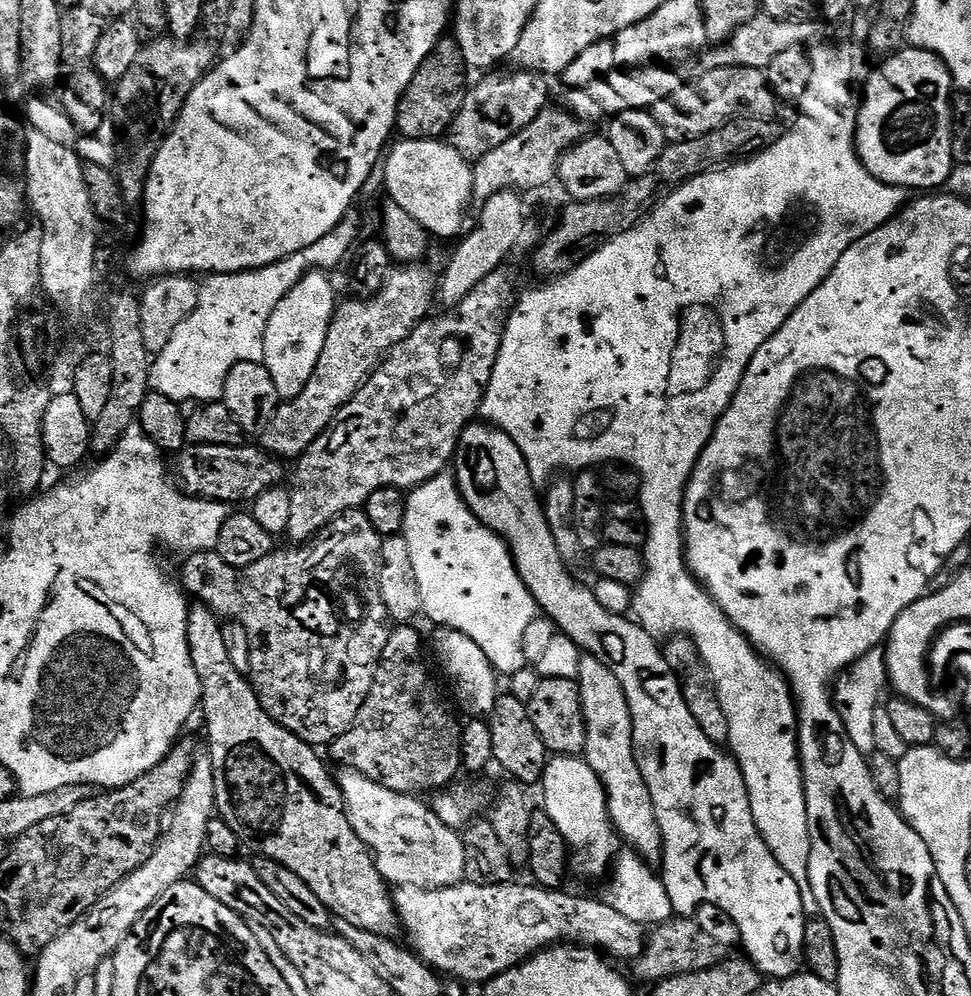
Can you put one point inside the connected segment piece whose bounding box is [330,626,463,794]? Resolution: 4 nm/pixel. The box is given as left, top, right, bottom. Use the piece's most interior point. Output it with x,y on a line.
405,738

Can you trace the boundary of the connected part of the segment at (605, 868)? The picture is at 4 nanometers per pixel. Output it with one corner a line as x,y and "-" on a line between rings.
556,756
549,759
547,768
544,769
542,789
544,788
544,804
542,811
558,826
562,838
570,849
570,868
573,873
580,876
609,875
610,869
618,855
618,837
616,829
612,827
612,819
608,813
608,799
604,793
602,782
594,770
590,770
588,761
580,756

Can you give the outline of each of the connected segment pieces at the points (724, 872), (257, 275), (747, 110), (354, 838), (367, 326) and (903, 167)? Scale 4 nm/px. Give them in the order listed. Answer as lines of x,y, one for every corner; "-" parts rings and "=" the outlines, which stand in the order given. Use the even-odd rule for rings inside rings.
473,422
465,428
464,433
460,436
460,442
456,449
454,457
454,479
460,493
464,495
464,501
468,504
468,509
476,515
491,532
497,532
504,543
507,544
512,557
516,563
518,574
522,578
522,582
526,586
526,590
530,590
530,594
536,600
537,609
547,619
551,620
553,625
561,633
564,632
583,650
587,655
605,660
614,670
614,678
618,678
618,682
622,682
622,690
626,690
626,702
630,706
630,718
634,726
634,754
638,758
638,766
642,770
642,778
646,778
646,786
650,786
650,798
654,798
654,814
658,818
658,826
662,826
662,842
664,843
664,854
662,857
662,879
666,886
666,894
670,894
670,902
672,903
672,911
677,917
688,918
693,915
692,911
699,906
700,903
713,904
716,908
721,908
730,919
736,923
736,928
740,931
740,940
744,943
747,959
755,964
756,969
765,977
785,980
788,976
795,976
801,971
804,964
804,925
806,923
806,913
802,906
802,894
798,890
798,882
794,882
794,878
790,878
790,874
786,874
786,870
782,870
782,866
778,866
778,862
774,858
774,854
766,846
766,842
762,838
762,834
758,830
758,826
754,822
754,814
750,810
750,798
748,797
748,787
744,781
744,775
740,769
740,765
721,745
710,742
710,738
706,738
706,734
702,734
702,726
698,726
698,722
694,722
694,714
690,714
690,706
686,706
686,698
682,698
682,690
680,689
680,677
672,671
671,666
666,662
661,645
658,643
657,637
651,636
635,619
629,618
627,615
619,612
608,612
606,606
602,602
598,602
595,591
591,587
587,588
584,584
579,584
574,577
568,573
569,565
562,558
562,554
558,554
558,546
554,542
554,534
548,525
548,519
544,513
541,493
538,491
538,485
532,481
532,470
528,467
526,458
522,454
522,450
518,450
516,443
509,438
500,428
494,428
487,422
=
359,209
344,215
343,222
326,238
318,238
314,246
306,246
290,258
274,262
253,272
221,272
200,284
200,297
194,314
178,330
174,338
156,358
156,388
179,404
215,403
225,392
226,378
236,364
261,363
264,359
264,335
270,314
309,272
336,268
353,253
362,226
=
719,68
695,79
686,82
677,93
656,103
651,109
658,126
662,127
667,143
693,140
702,134
712,133
732,119
771,119
778,107
776,96
768,85
767,73
763,69
=
206,604
191,605
188,614
188,645
194,670
200,679
202,716
208,719
208,748
214,786
216,787
216,811
238,834
238,838
256,854
280,863
314,890
318,898
332,912
337,921
345,920
352,926
372,934
396,938
401,935
400,916
392,901
390,885
379,873
375,858
355,833
345,807
337,777
328,773
326,765
313,745
286,730
262,706
251,679
230,662
226,642
222,638
224,624
221,617
=
424,262
409,263
407,266
397,267
389,272
388,281
380,293
374,298
351,298
337,307
332,316
332,325
326,334
326,346
322,346
322,358
318,358
318,366
310,378
310,382
302,390
302,394
291,402
281,403
272,425
262,434
262,447
265,452
272,453
281,461
295,461
304,455
304,451
318,439
327,428
332,425
332,419
340,413
342,406
358,394
358,390
376,371
382,361
420,325
423,320
429,319
432,300
438,296
438,276
427,268
=
905,46
889,55
881,68
871,69
871,76
862,85
862,99
856,114
856,152
874,178
895,188
940,190
952,178
952,97
954,85
942,58
921,48

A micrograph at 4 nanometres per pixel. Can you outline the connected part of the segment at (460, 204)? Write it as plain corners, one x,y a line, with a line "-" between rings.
401,139
399,143
391,145
382,164
384,188
392,195
391,203
397,204
418,222
429,237
455,241
465,231
464,215
468,212
468,203
474,200
473,165
443,139

